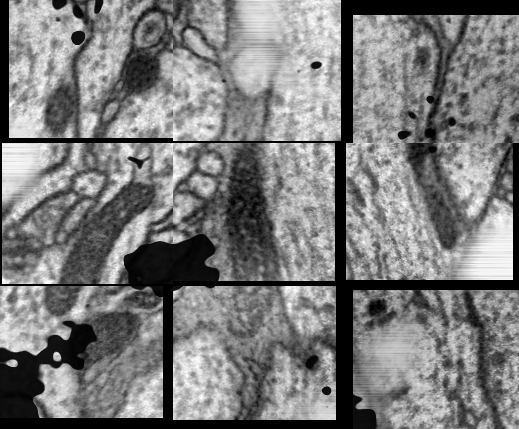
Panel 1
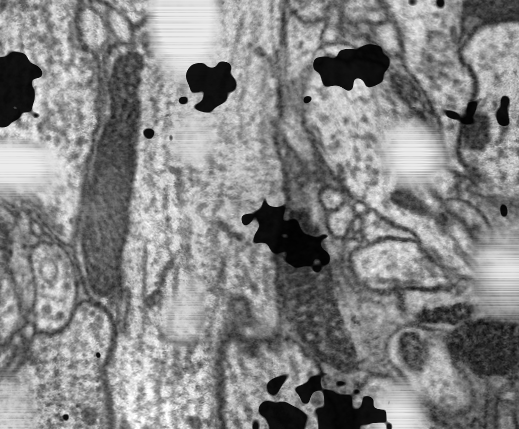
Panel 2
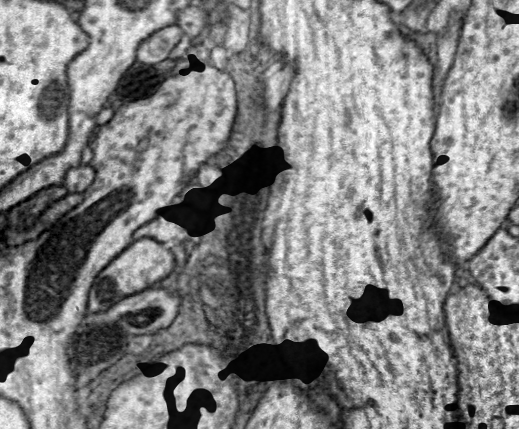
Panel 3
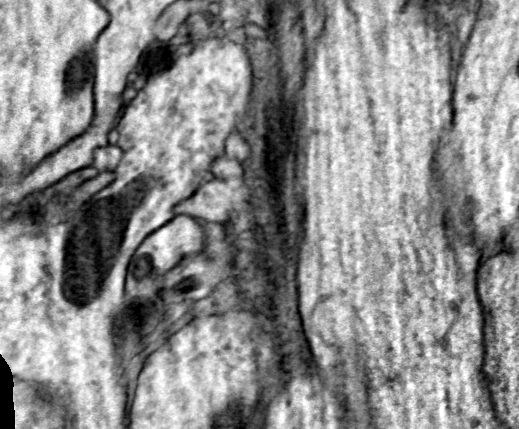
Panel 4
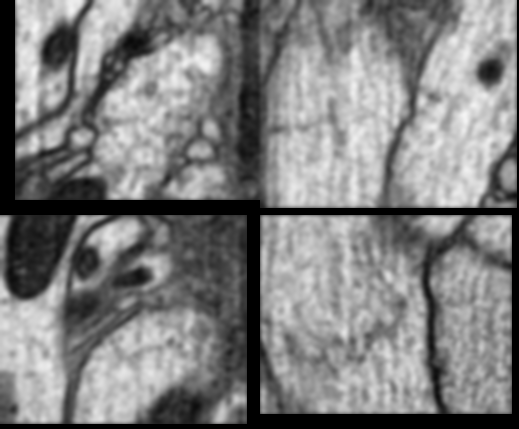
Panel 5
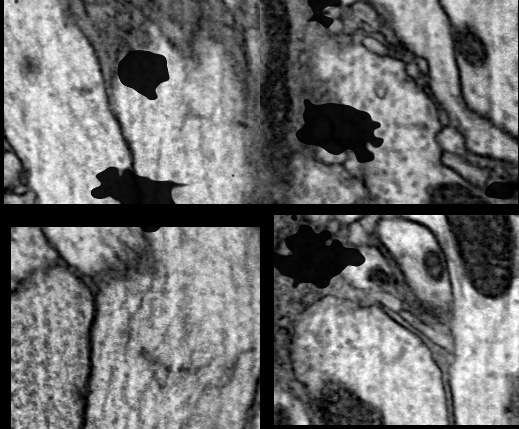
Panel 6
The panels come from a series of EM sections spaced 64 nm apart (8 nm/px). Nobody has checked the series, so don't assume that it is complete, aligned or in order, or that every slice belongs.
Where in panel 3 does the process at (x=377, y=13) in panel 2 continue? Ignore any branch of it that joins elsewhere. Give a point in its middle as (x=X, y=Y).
(x=192, y=21)

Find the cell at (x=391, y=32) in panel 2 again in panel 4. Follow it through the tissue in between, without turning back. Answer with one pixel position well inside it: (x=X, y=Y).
(x=166, y=29)

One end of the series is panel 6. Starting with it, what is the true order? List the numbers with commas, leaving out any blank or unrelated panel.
6, 5, 4, 3, 1, 2

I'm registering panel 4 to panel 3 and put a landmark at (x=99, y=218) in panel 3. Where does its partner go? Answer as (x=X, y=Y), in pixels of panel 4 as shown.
(x=133, y=197)

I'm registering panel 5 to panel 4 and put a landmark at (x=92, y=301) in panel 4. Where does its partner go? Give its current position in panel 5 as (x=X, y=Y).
(x=35, y=293)

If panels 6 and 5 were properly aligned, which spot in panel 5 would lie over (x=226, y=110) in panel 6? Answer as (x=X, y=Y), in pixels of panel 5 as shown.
(x=293, y=114)

